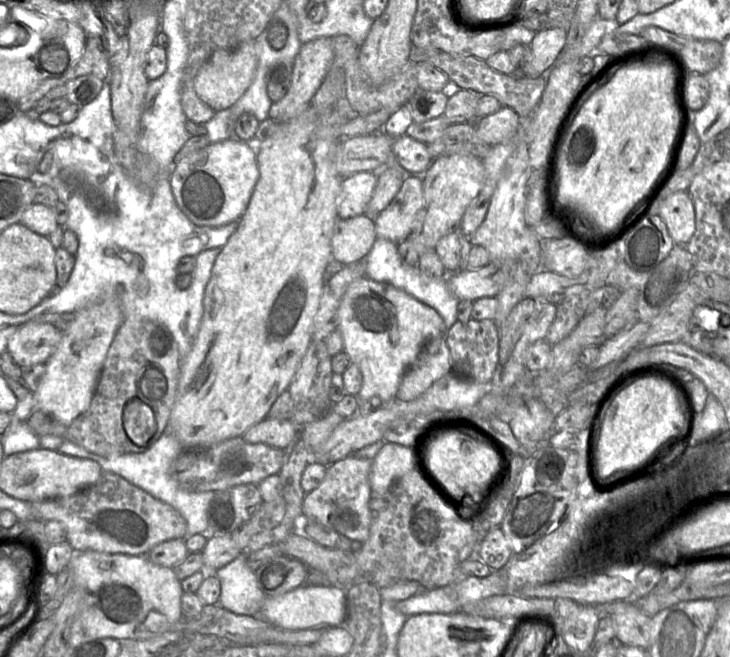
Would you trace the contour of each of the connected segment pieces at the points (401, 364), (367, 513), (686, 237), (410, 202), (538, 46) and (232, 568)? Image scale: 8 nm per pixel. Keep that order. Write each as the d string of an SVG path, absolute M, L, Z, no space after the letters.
M367 277L352 282L345 291L337 312L337 329L343 338L343 351L362 374L357 399L377 396L382 402L396 398L401 379L416 360L423 345L431 339L445 337L442 317L430 306L403 290Z
M354 455L330 464L322 483L316 489L305 494L304 516L309 520L316 520L352 541L365 542L369 537L371 527L371 511L369 509L371 465L372 460L358 458Z
M678 191L668 195L661 202L658 215L666 224L674 243L686 245L695 232L695 209L689 193L687 191Z
M409 175L389 203L374 219L377 238L399 244L408 238L424 208L422 175Z
M555 27L536 32L532 43L532 59L517 73L530 78L546 75L556 64L562 52L568 32L563 27Z
M240 555L215 572L221 584L219 605L235 614L259 616L266 599L264 592L258 587L255 572L246 563L244 555Z

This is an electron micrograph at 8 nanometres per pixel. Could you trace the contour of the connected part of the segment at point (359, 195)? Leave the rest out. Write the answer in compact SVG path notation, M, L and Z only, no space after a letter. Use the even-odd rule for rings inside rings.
M371 171L358 172L342 178L337 205L340 219L349 219L365 214L377 179L377 174Z

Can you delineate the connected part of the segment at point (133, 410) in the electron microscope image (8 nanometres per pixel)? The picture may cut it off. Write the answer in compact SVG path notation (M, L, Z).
M134 398L128 401L123 409L122 423L127 436L137 445L150 447L150 439L156 431L153 410L141 400Z

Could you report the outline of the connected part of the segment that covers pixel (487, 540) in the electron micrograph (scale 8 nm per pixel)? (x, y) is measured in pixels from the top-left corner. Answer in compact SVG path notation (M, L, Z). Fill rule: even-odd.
M502 529L491 530L479 545L478 559L486 563L492 571L503 568L511 560L513 552Z

